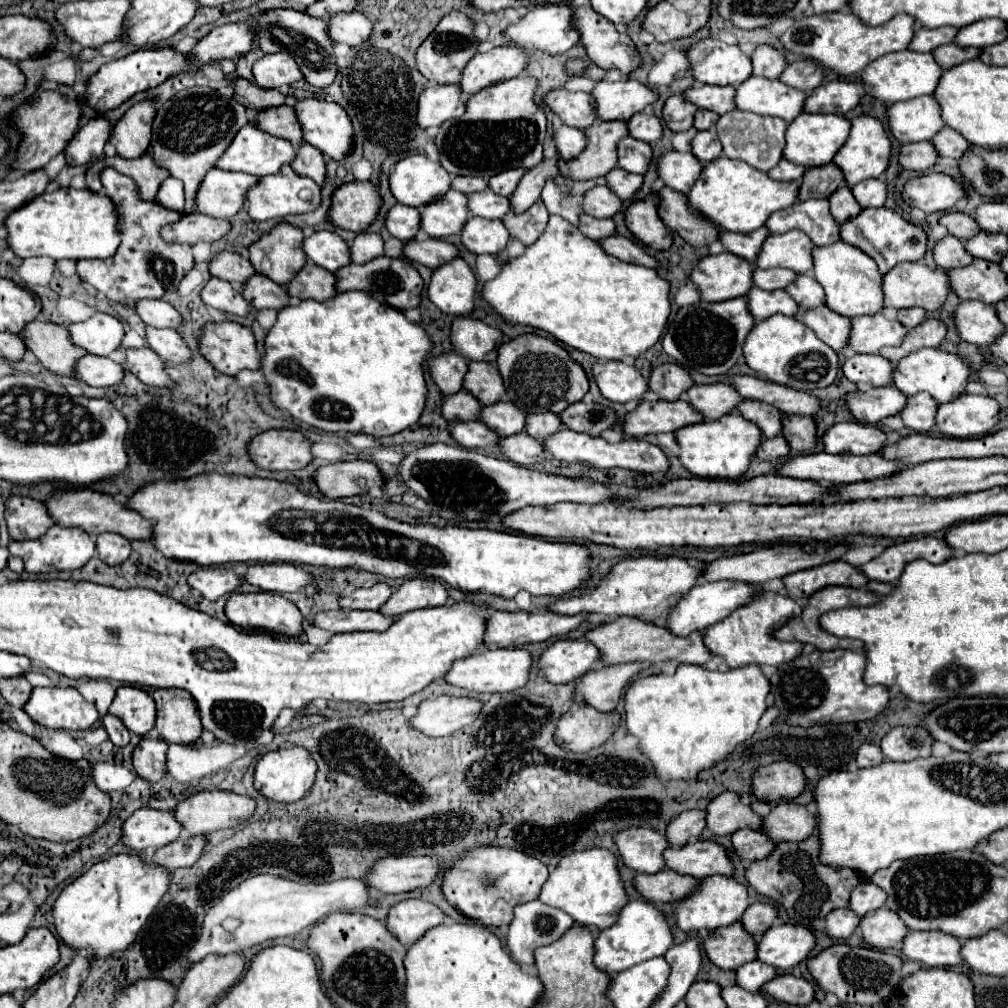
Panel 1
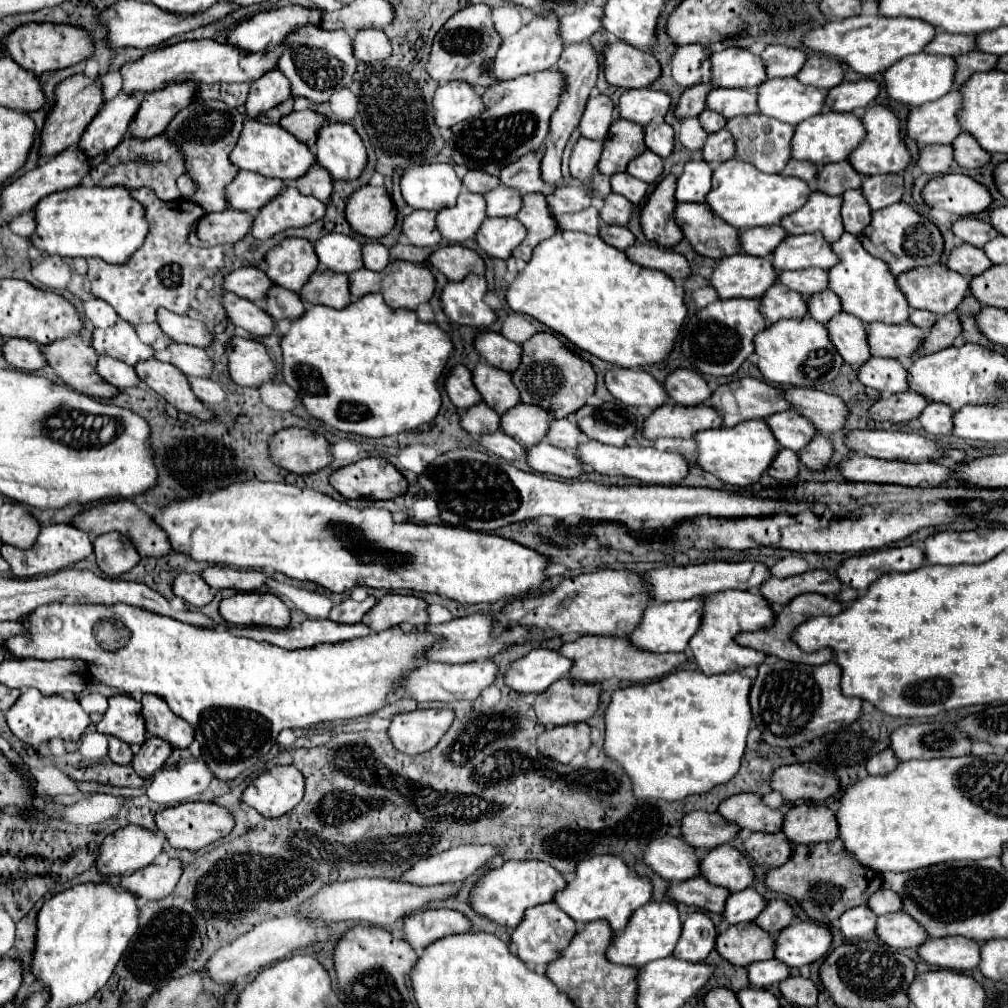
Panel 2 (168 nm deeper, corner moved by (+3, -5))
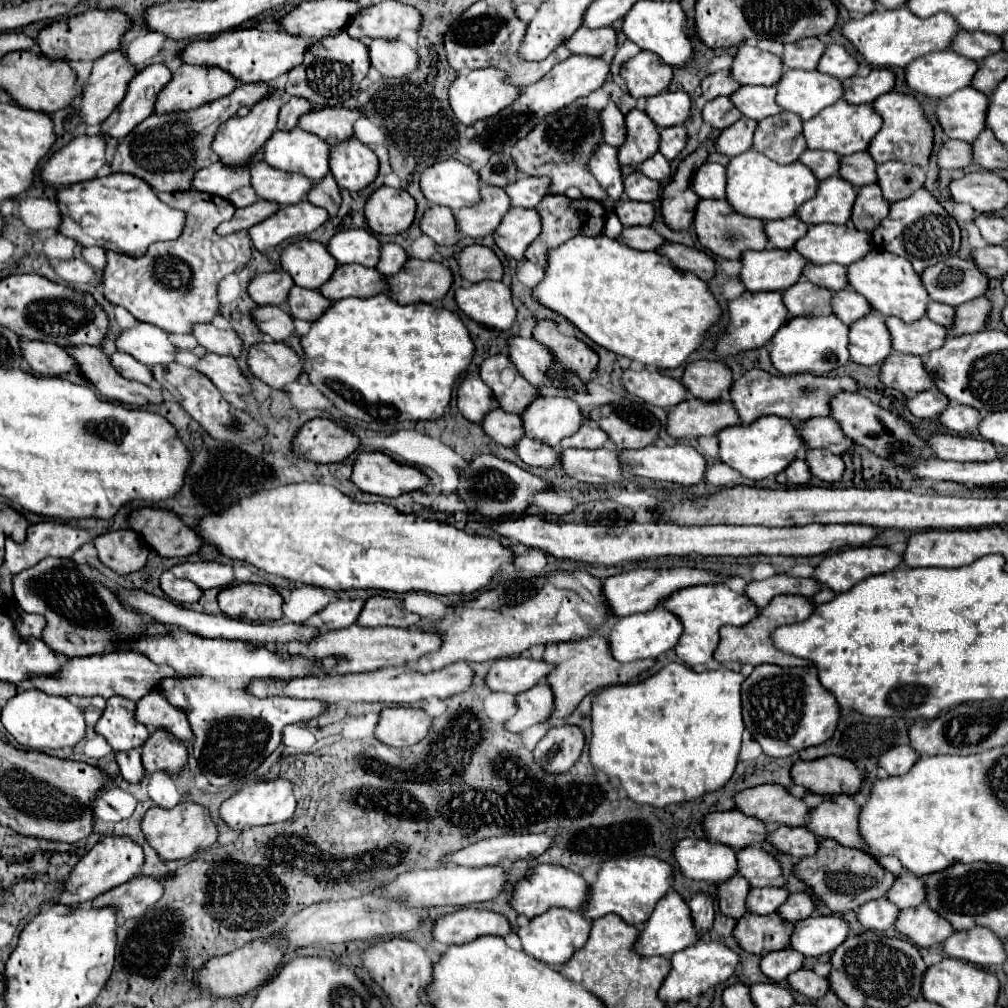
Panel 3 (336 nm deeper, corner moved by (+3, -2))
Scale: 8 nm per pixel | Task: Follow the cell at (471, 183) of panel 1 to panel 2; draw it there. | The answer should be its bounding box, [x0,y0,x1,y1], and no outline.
[463,169,501,193]

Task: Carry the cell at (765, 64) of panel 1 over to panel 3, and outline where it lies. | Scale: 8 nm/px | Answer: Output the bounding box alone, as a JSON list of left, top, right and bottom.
[783,38,825,70]

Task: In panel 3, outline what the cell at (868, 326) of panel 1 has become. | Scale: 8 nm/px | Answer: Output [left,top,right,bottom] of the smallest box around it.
[885,318,947,356]

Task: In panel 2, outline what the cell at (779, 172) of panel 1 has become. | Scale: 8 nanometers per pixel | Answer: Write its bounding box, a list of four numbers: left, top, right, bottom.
[781,159,817,183]

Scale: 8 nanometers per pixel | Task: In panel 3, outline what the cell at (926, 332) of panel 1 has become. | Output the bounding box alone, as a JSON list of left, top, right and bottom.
[949,296,989,336]

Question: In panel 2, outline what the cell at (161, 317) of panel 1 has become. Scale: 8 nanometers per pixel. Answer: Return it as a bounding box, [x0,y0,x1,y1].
[157,309,213,349]

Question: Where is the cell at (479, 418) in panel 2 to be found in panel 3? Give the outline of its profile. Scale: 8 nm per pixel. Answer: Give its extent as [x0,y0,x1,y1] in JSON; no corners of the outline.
[481,408,523,446]

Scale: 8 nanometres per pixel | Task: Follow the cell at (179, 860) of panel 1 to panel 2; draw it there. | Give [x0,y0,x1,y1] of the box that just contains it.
[119,859,181,901]

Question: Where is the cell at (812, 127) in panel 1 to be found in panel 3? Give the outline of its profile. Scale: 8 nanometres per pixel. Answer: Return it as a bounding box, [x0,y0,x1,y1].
[803,100,881,156]

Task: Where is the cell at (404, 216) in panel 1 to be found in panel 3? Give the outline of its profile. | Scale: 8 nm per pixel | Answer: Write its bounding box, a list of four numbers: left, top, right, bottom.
[419,206,457,244]

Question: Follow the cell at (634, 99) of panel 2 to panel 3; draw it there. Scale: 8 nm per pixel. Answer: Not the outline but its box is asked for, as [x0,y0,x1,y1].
[645,92,691,126]

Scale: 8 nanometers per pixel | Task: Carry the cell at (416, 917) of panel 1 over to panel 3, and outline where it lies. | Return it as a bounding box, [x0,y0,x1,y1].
[433,908,511,946]

